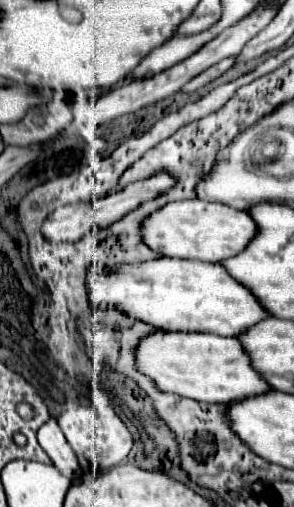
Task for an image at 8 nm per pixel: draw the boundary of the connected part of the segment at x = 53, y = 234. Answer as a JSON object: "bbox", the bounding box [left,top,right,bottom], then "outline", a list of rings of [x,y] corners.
{"bbox":[40,173,174,243],"outline":[[[158,173],[146,181],[138,181],[138,183],[132,183],[128,185],[124,191],[118,191],[118,193],[112,193],[108,197],[102,197],[100,201],[92,203],[92,201],[86,201],[86,203],[76,203],[76,205],[68,205],[68,207],[60,207],[56,209],[54,213],[50,213],[42,225],[40,225],[40,233],[48,239],[48,241],[66,241],[66,243],[72,243],[72,241],[78,241],[82,239],[86,233],[92,231],[92,227],[108,227],[110,223],[118,221],[120,217],[124,217],[128,211],[136,209],[142,201],[146,199],[152,199],[156,195],[162,195],[166,189],[170,189],[174,185],[174,179],[168,175],[168,173]]]}

